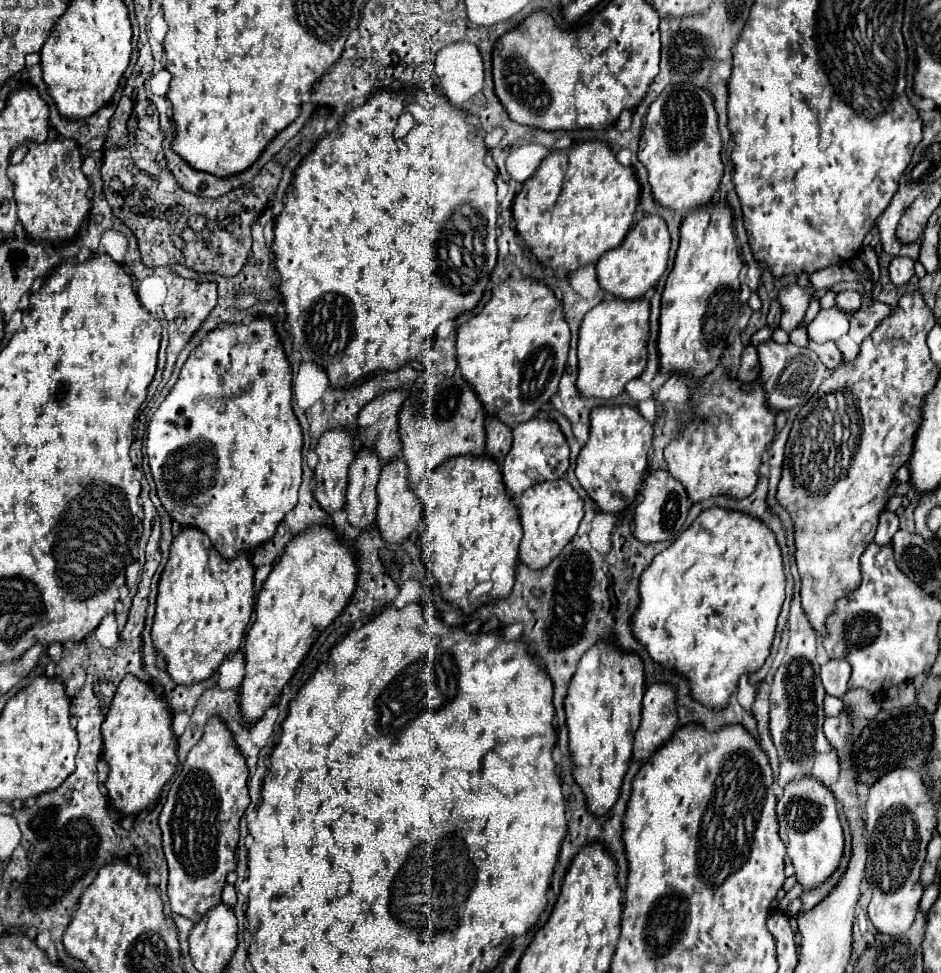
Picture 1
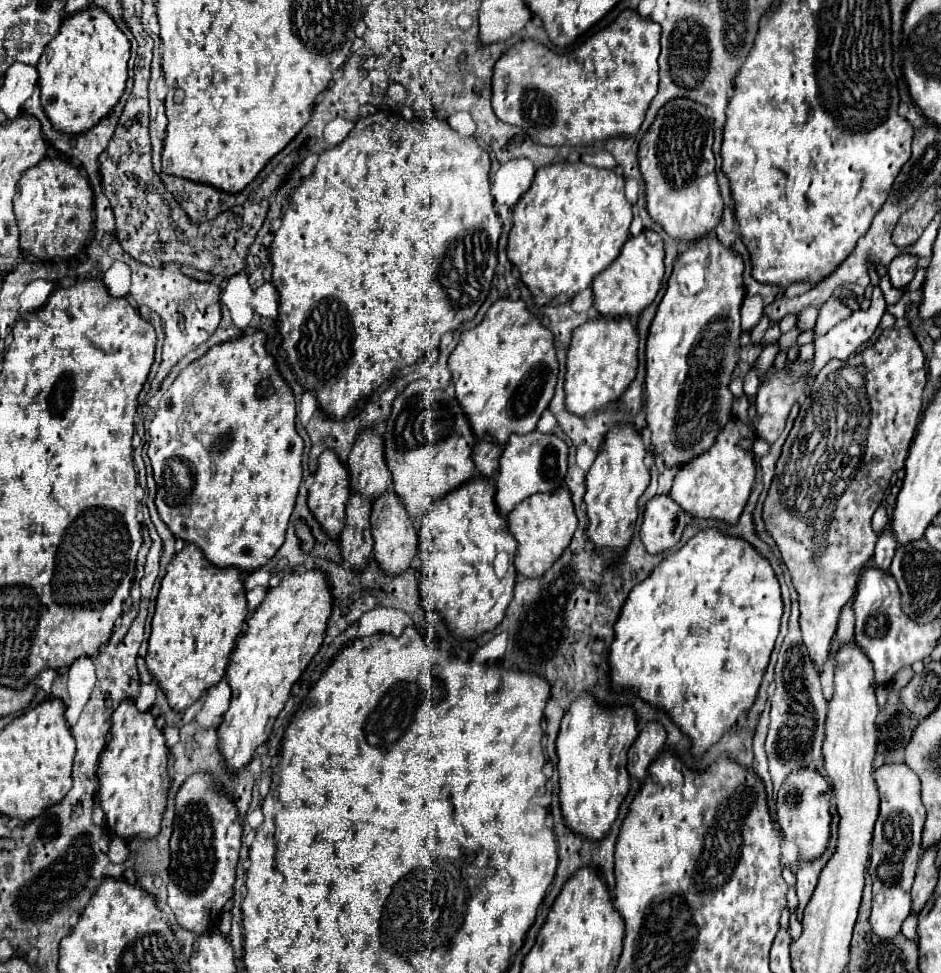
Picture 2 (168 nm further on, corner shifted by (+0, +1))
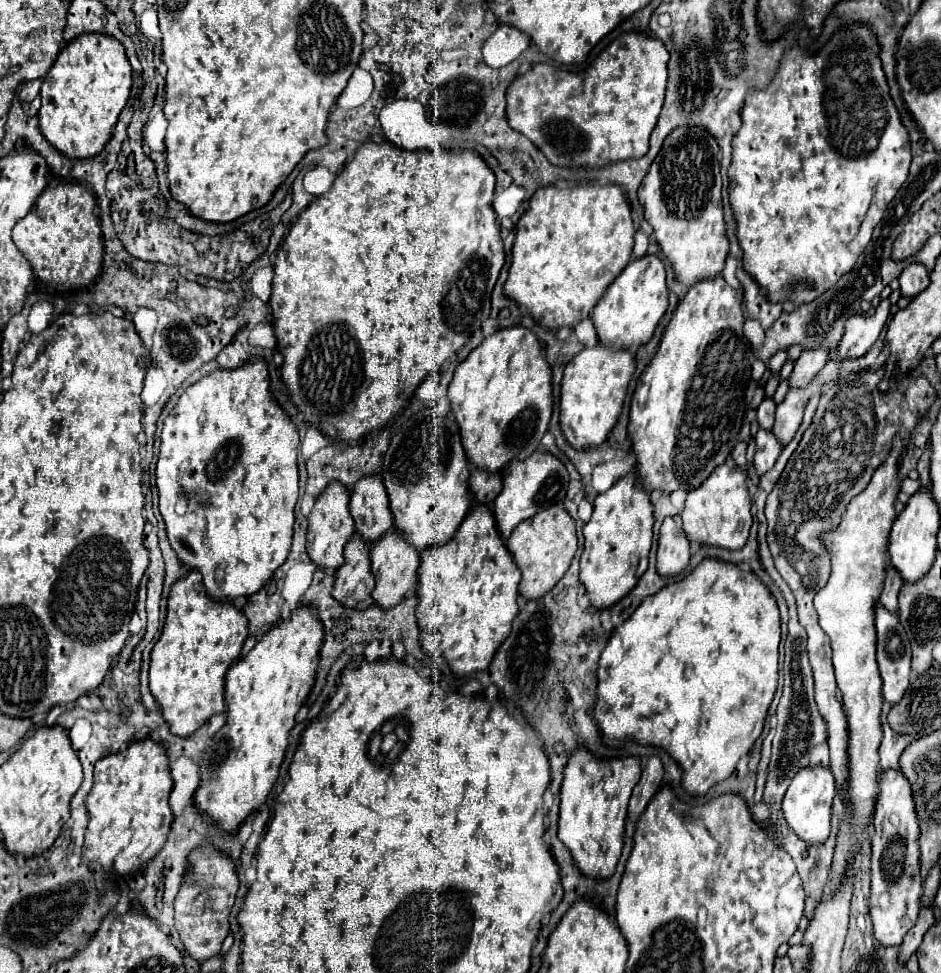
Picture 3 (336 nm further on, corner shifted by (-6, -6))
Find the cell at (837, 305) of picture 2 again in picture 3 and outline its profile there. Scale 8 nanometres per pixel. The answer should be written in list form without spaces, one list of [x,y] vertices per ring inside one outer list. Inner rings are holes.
[[[824,348],[802,350],[802,354],[796,360],[796,366],[790,374],[790,386],[794,386],[794,388],[806,386],[812,380],[812,376],[816,376],[824,368],[826,362],[828,362],[828,350],[824,350]]]

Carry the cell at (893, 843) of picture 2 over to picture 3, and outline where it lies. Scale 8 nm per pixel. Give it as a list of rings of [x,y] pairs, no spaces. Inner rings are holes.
[[[884,770],[880,774],[880,796],[872,824],[870,914],[874,922],[874,938],[882,946],[900,946],[904,934],[914,926],[922,906],[920,824],[916,818],[912,788],[900,770]]]

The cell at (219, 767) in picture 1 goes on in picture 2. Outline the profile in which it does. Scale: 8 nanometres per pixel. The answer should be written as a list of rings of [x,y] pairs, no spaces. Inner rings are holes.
[[[194,775],[194,779],[188,779],[176,793],[168,885],[168,905],[182,929],[202,935],[218,925],[222,907],[232,897],[236,865],[240,859],[240,839],[242,827],[236,805],[226,795],[214,791],[206,775]]]

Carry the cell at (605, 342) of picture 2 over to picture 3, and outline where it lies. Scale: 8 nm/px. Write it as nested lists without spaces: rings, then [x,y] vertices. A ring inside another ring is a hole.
[[[602,342],[592,348],[584,348],[572,356],[572,360],[566,364],[562,378],[560,426],[566,440],[574,448],[596,448],[608,438],[612,426],[622,412],[628,382],[634,370],[636,358],[632,352],[612,350]]]

